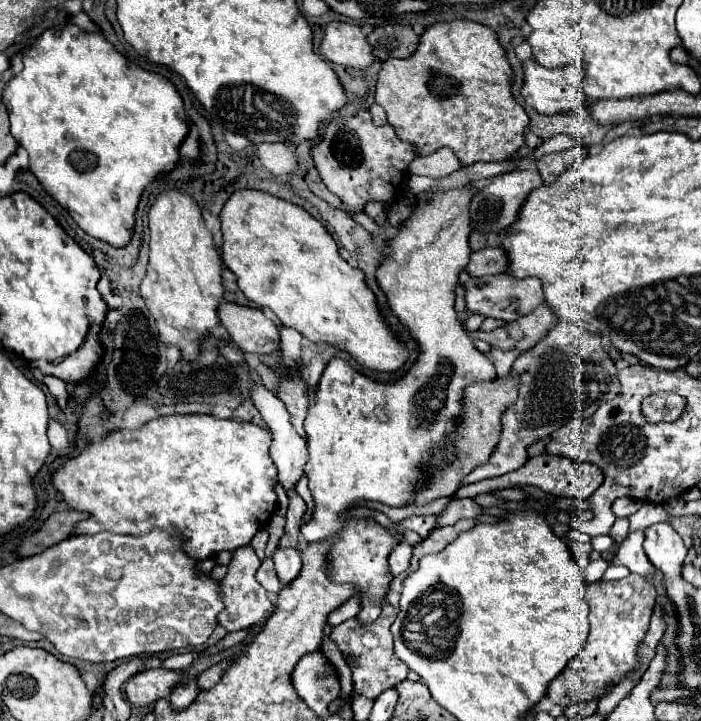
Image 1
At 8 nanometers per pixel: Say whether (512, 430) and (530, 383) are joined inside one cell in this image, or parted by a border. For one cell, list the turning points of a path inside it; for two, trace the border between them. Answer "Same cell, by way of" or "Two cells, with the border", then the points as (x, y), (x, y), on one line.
Same cell, by way of (518, 425)

